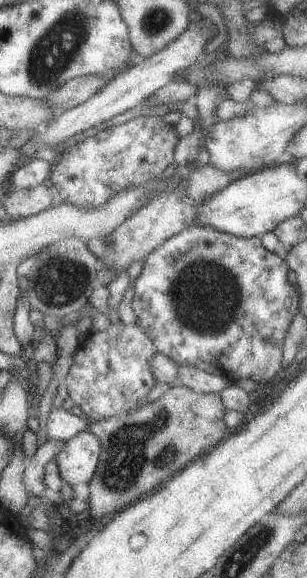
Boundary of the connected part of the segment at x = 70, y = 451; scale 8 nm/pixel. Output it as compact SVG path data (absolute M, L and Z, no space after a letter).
M80 431L62 445L54 461L58 465L58 473L64 485L72 487L76 483L90 481L98 465L98 457L100 457L100 441L92 433Z

